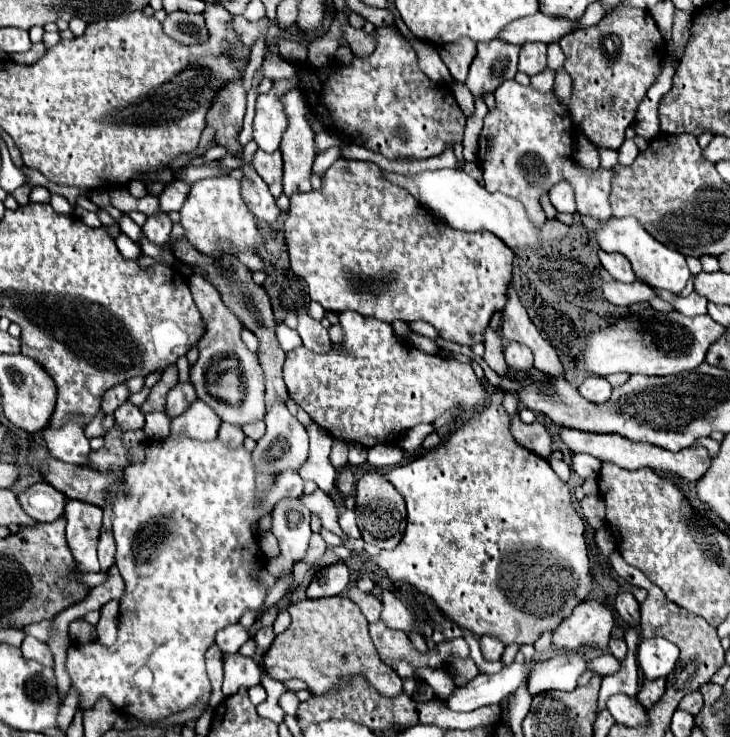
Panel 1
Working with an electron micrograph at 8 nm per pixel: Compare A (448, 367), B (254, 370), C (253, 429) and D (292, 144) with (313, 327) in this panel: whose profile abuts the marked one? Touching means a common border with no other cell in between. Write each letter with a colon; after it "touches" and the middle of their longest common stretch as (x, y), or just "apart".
A: touches (316, 352)
B: apart
C: apart
D: apart

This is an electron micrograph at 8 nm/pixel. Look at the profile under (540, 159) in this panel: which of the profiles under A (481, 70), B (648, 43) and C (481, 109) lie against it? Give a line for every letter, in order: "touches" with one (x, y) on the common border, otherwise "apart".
A: touches (502, 82)
B: touches (571, 118)
C: touches (480, 134)

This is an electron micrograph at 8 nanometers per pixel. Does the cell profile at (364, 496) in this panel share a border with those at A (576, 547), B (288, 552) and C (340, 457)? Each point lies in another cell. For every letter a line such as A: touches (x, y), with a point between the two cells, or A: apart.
A: touches (405, 509)
B: apart
C: apart

